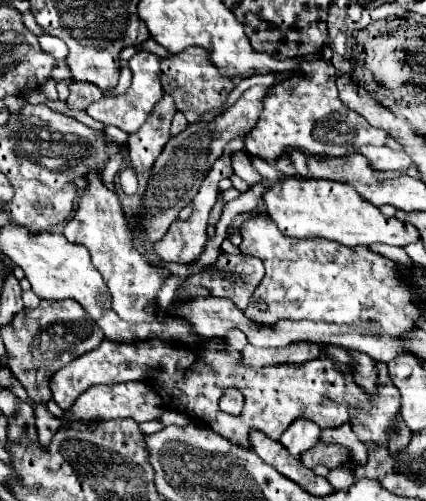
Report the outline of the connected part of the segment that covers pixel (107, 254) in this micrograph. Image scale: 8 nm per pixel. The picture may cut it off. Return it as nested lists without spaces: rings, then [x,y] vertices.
[[[86,175],[86,189],[78,201],[78,209],[74,217],[62,229],[64,237],[70,243],[84,245],[90,255],[94,267],[102,273],[104,281],[112,293],[112,309],[130,323],[152,323],[154,309],[152,301],[156,299],[156,291],[166,279],[166,271],[152,267],[152,263],[136,251],[132,231],[126,227],[126,219],[122,215],[118,195],[114,189],[108,189],[102,181],[102,175]]]

